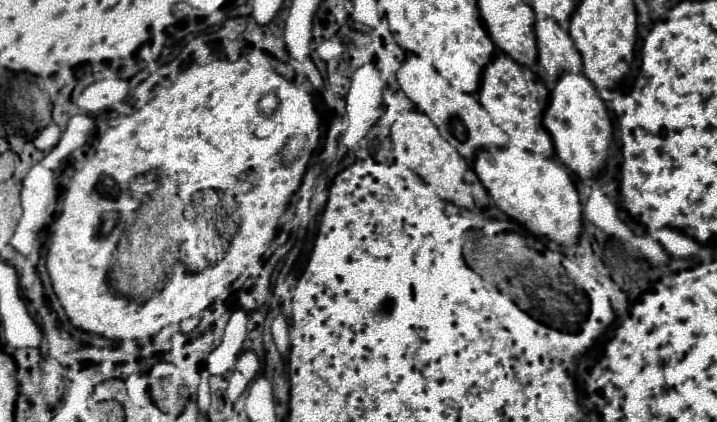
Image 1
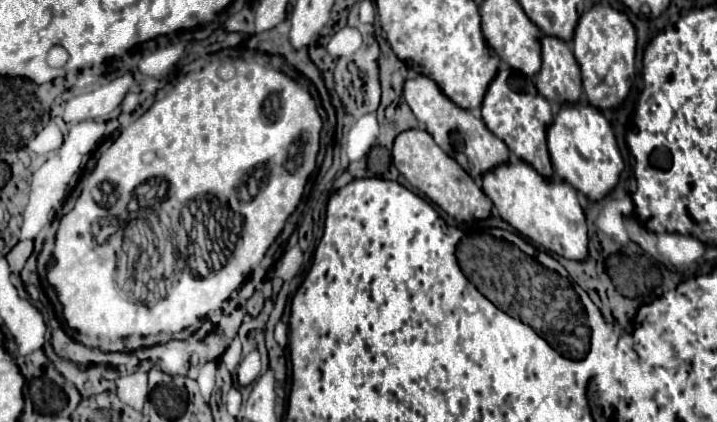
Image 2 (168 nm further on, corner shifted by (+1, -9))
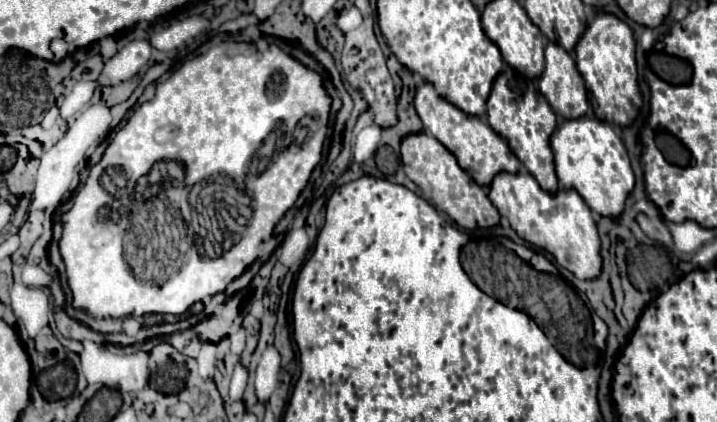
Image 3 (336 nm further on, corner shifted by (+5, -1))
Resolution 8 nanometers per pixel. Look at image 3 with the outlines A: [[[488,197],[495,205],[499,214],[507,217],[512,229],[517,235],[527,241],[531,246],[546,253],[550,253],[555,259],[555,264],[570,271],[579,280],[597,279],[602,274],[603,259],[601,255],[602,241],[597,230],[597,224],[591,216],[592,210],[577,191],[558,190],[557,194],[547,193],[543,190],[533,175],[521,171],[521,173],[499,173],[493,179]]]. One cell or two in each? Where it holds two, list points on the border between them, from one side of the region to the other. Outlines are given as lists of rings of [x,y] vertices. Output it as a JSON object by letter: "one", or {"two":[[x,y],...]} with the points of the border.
{"A":"one"}

